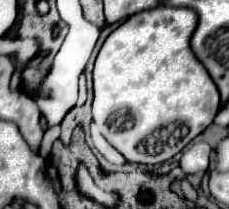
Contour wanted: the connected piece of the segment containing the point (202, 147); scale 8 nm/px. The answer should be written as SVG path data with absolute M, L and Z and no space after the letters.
M196 142L190 148L184 150L180 166L186 174L194 174L200 170L206 170L210 164L210 146L206 142Z

